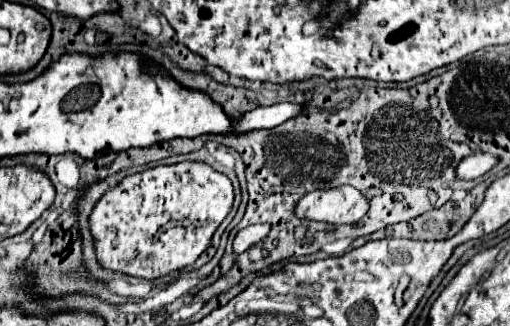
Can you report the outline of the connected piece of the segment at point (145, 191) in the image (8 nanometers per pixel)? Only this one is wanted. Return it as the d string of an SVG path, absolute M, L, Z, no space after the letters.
M183 161L177 165L157 165L143 173L125 177L117 187L109 189L95 205L89 218L90 229L97 241L97 257L113 271L123 271L143 279L157 279L191 265L211 243L219 223L233 205L233 187L227 175L217 173L207 163Z

